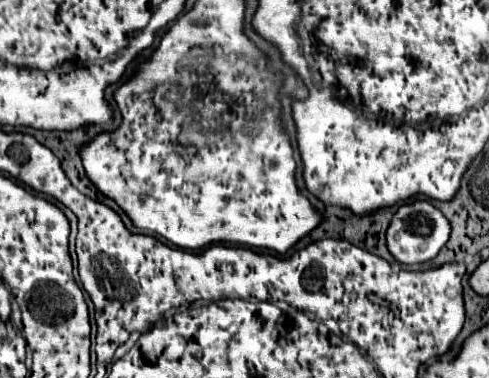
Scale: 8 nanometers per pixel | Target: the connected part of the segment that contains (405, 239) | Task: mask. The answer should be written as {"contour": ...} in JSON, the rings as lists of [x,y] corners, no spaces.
{"contour":[[[414,199],[412,203],[400,205],[398,211],[394,213],[390,227],[386,231],[386,241],[388,241],[390,253],[396,257],[396,261],[400,261],[404,265],[414,265],[414,263],[424,263],[424,261],[434,259],[438,255],[438,251],[448,243],[450,233],[452,233],[450,221],[444,217],[444,213],[440,209],[436,209],[428,201]]]}

